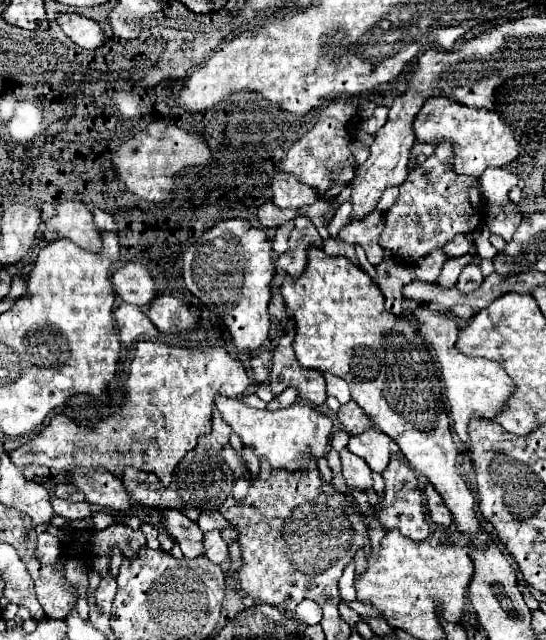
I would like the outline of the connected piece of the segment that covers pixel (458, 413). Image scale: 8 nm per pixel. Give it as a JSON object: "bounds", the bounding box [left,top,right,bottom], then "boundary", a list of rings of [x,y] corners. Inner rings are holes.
{"bounds":[414,308,515,452],"boundary":[[[420,308],[414,310],[414,316],[420,322],[420,334],[431,345],[438,370],[442,374],[440,378],[444,382],[446,402],[452,414],[454,432],[458,432],[458,438],[464,444],[464,452],[470,452],[470,436],[468,436],[470,420],[472,418],[494,420],[498,414],[502,414],[515,391],[515,384],[498,362],[490,362],[486,358],[470,358],[454,348],[458,336],[442,336],[458,335],[460,328],[453,318],[440,318],[432,310],[420,310]]]}

